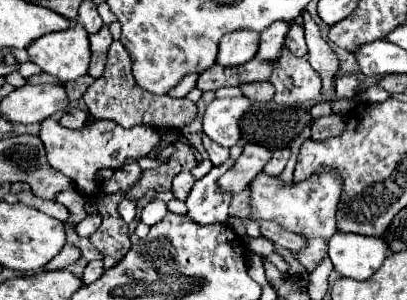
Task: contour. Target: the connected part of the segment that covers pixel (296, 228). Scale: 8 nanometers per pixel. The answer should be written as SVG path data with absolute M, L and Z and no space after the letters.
M324 170L318 176L302 184L280 184L276 176L268 176L260 172L250 184L252 190L252 218L264 218L280 224L282 228L302 234L308 238L308 248L300 254L294 254L308 272L312 272L320 260L328 254L328 238L336 232L336 208L342 192L342 178L334 170Z

